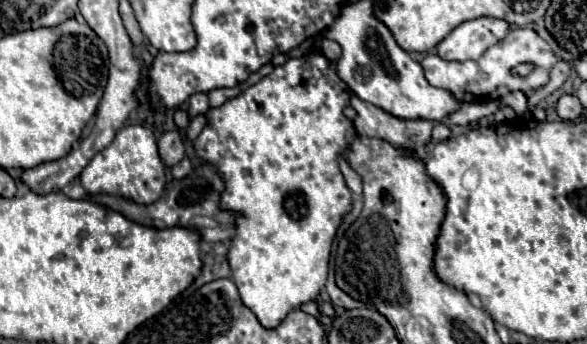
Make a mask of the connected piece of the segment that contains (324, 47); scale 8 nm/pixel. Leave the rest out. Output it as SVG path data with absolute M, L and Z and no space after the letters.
M321 42L319 50L321 50L329 60L333 60L333 62L341 56L341 48L339 48L337 42Z

